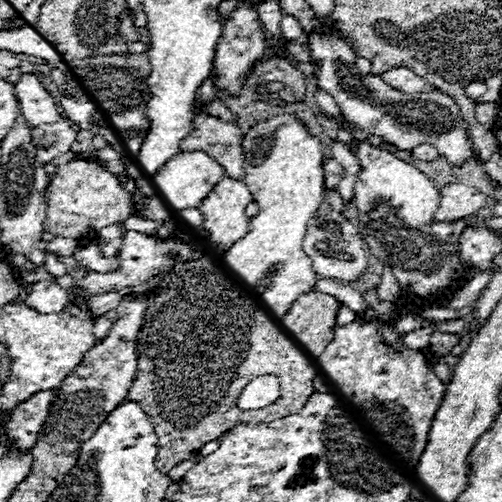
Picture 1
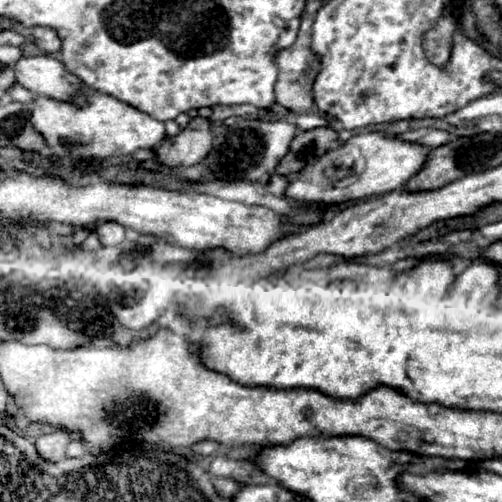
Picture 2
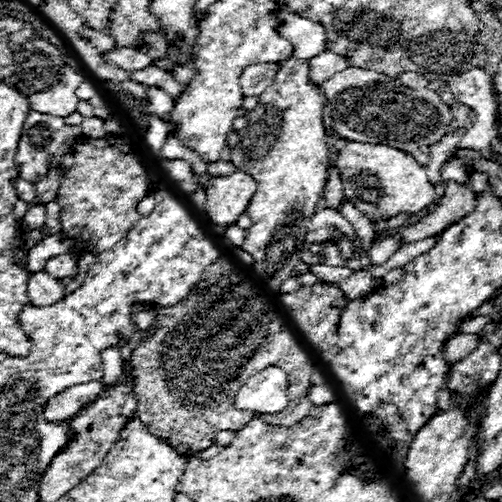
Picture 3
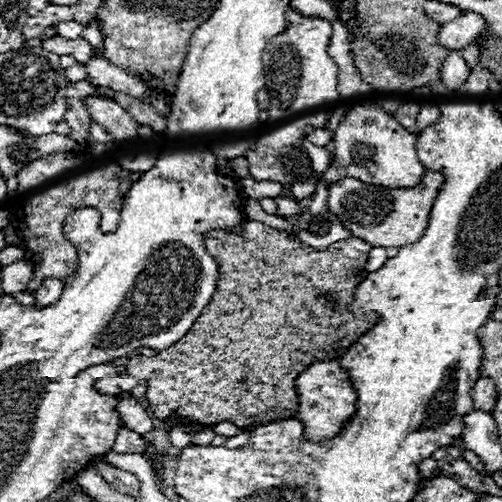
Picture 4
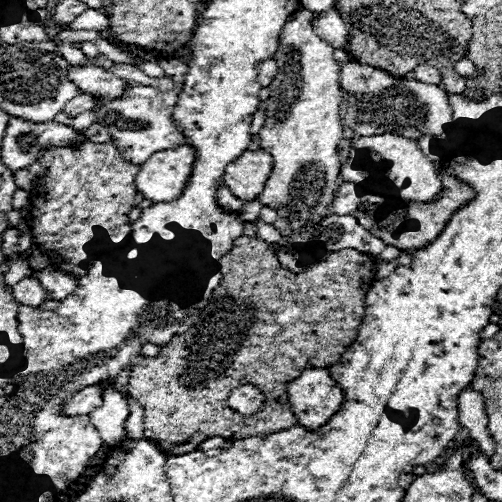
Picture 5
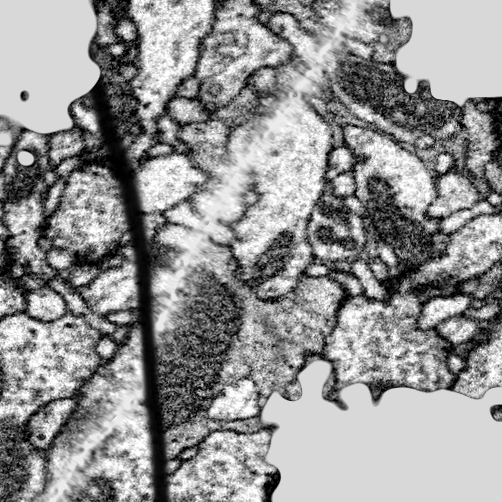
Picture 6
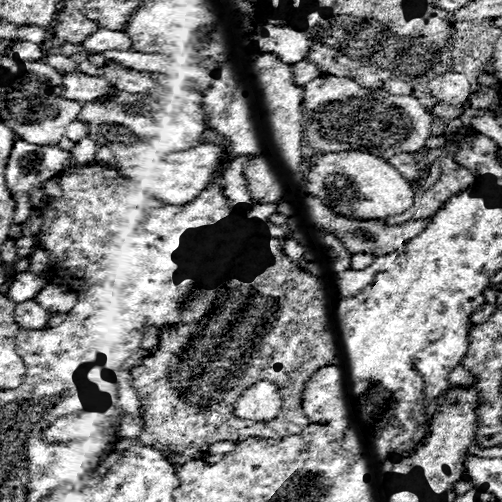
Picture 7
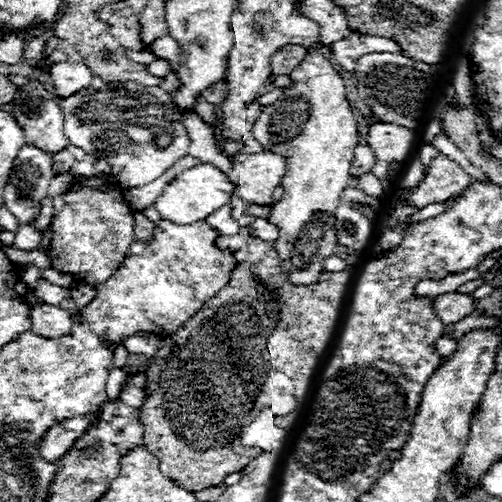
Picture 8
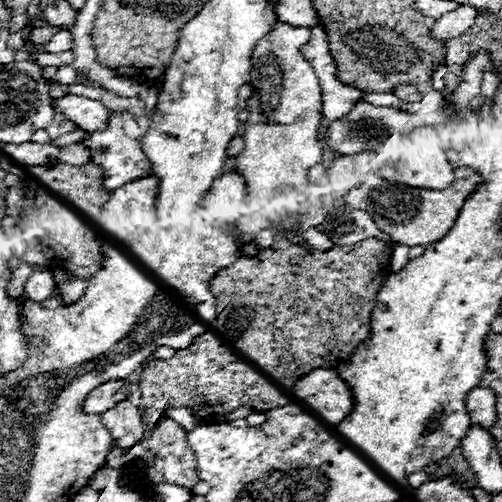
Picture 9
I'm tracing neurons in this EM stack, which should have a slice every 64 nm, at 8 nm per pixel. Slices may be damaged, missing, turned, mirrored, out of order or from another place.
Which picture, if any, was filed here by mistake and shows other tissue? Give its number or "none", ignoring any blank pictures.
2

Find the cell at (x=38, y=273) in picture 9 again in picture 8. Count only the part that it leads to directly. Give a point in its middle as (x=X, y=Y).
(x=49, y=321)

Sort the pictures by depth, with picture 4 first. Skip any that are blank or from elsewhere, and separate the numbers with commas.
4, 9, 5, 7, 3, 8, 6, 1

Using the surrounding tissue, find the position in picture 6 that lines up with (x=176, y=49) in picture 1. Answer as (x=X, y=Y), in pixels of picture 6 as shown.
(x=161, y=53)

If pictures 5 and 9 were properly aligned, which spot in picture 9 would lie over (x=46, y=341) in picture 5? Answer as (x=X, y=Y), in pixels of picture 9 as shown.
(x=54, y=340)

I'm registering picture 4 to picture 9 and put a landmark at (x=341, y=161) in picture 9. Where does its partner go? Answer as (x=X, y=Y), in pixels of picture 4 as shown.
(x=349, y=125)

